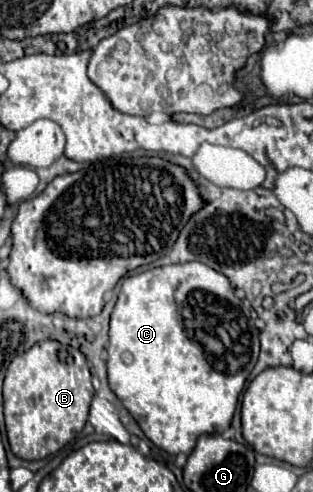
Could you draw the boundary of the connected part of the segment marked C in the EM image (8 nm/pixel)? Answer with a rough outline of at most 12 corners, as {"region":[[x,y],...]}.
{"region":[[204,263],[124,279],[110,389],[190,455],[258,359],[252,307]]}

